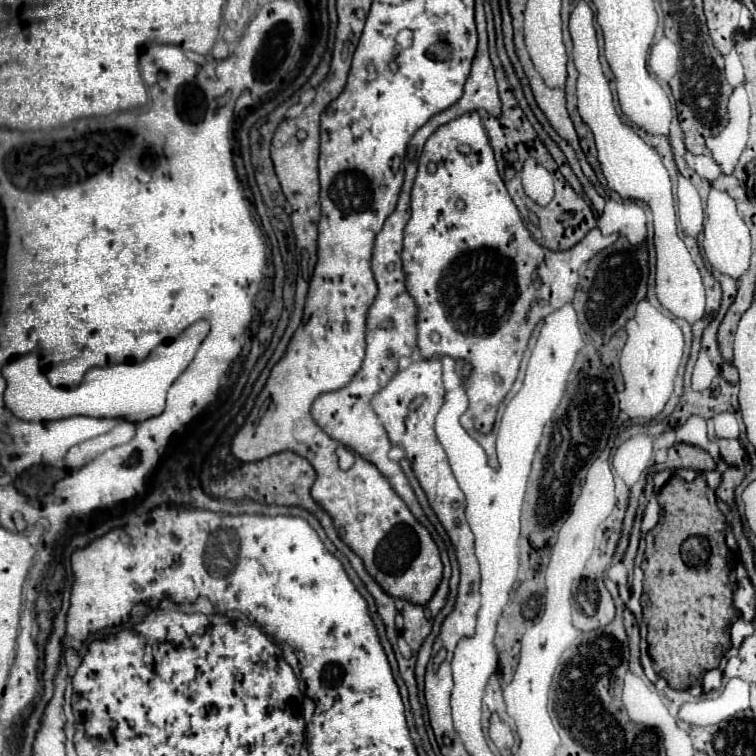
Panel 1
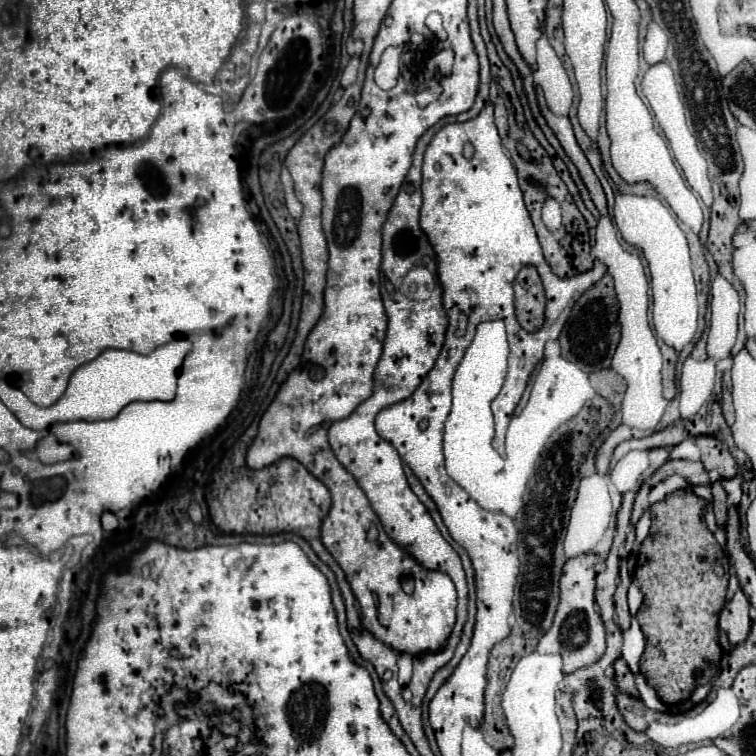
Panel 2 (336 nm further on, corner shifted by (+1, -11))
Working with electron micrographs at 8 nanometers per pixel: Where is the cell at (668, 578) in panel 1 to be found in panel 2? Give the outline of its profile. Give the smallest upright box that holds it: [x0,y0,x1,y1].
[634,487,726,705]

